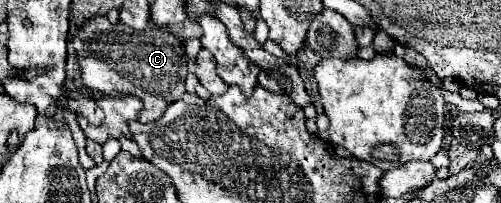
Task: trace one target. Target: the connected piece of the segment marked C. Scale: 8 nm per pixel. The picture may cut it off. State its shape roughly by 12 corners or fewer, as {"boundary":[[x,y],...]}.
{"boundary":[[97,16],[73,32],[83,82],[143,100],[185,94],[187,54],[159,28]]}

